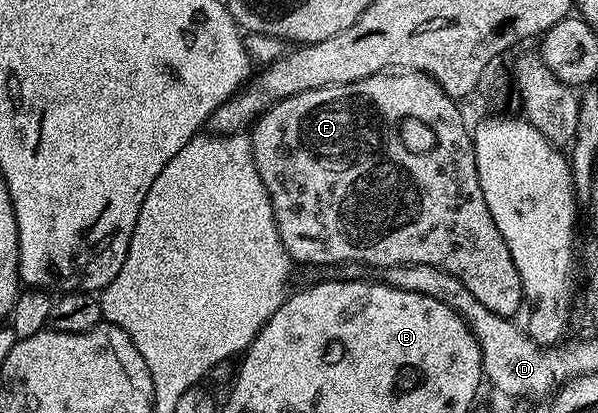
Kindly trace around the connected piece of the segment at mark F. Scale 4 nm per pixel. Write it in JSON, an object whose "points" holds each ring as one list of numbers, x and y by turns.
{"points":[[387,71,372,75,368,79,360,79,356,83,329,85,297,93,270,106,254,122,249,139,256,171,270,196,278,234,291,262,303,261,306,265,331,267,347,263,357,263,363,267,428,263,432,267,447,269,449,273,456,275,456,279,460,279,460,283,464,283,464,287,468,287,468,291,472,291,472,295,476,295,476,299,480,299,480,303,484,303,488,311,514,315,518,308,523,308,520,275,516,271,516,263,512,263,512,251,508,251,508,243,504,243,504,235,500,235,500,227,492,223,488,203,484,203,484,191,480,191,480,179,476,171,474,139,468,125,466,129,466,121,462,118,458,105,459,102,449,97,427,73]]}

